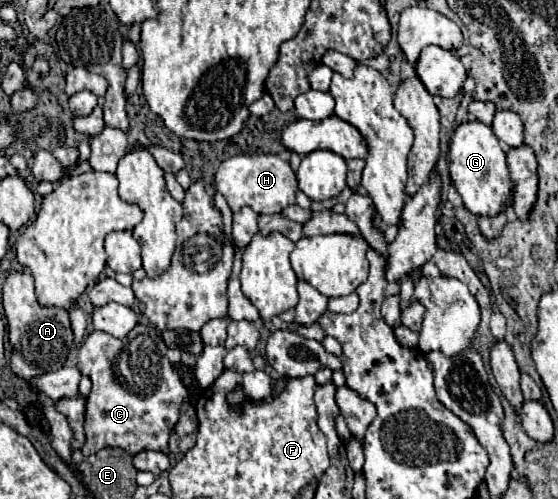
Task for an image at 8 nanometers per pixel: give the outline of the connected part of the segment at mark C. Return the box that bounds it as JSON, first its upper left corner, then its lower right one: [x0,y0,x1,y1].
[78,324,188,456]

